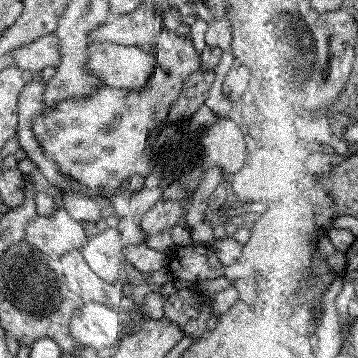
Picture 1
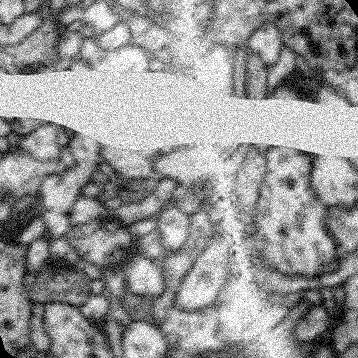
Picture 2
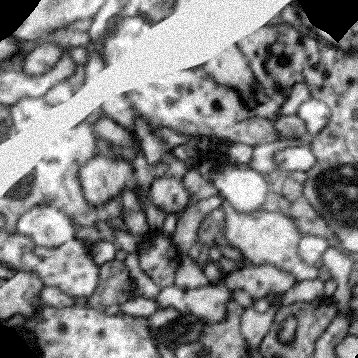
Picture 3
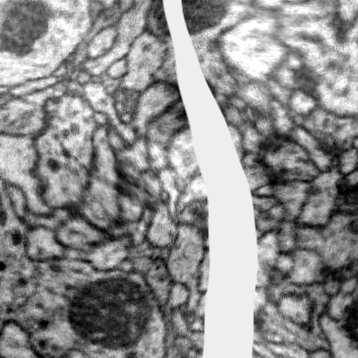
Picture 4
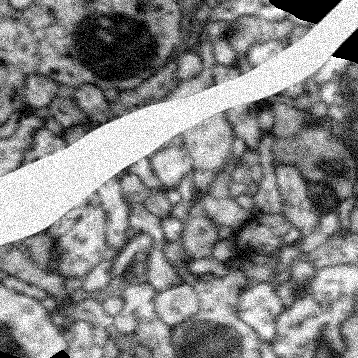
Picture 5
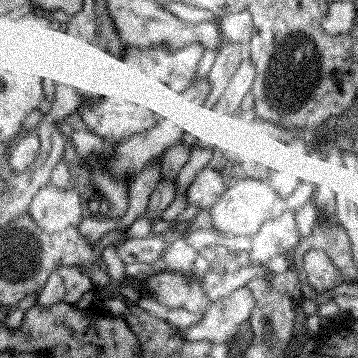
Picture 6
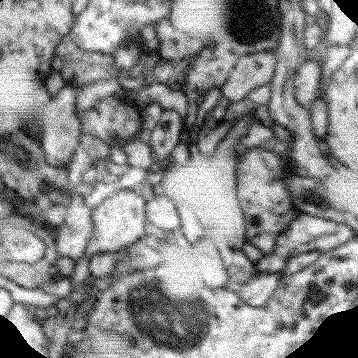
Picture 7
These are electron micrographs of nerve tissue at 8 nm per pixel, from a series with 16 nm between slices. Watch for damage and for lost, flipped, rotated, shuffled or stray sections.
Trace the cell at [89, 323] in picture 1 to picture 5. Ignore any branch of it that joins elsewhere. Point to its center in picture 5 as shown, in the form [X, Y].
[259, 306]

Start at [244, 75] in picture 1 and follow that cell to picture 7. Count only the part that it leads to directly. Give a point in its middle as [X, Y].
[212, 274]

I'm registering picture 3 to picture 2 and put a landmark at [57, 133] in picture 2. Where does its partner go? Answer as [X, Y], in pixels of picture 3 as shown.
[266, 311]

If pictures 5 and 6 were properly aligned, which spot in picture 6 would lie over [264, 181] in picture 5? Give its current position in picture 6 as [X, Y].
[230, 276]

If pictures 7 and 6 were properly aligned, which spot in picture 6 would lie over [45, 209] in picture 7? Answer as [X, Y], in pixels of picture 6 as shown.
[282, 278]

